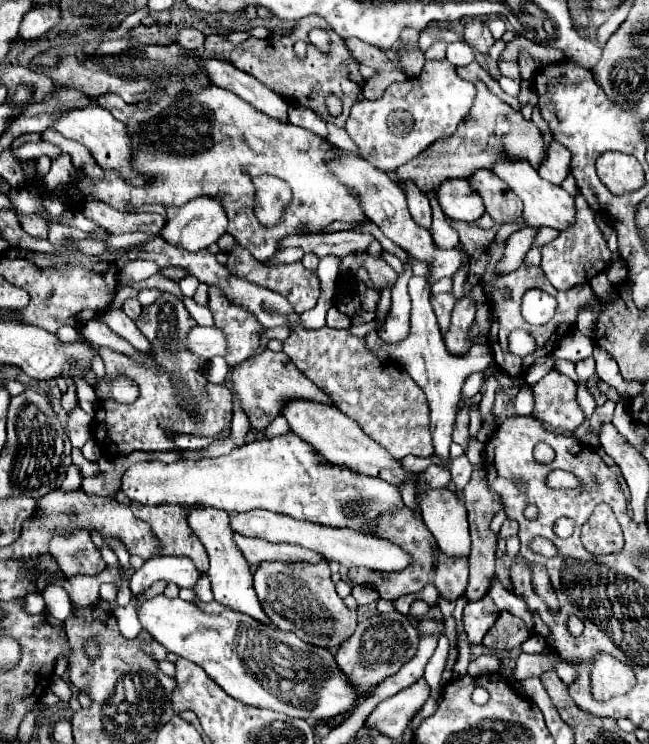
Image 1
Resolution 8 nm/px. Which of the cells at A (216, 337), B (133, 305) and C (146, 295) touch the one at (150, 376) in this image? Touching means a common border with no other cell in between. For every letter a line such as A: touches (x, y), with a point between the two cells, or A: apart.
A: touches (190, 349)
B: touches (140, 314)
C: touches (153, 302)

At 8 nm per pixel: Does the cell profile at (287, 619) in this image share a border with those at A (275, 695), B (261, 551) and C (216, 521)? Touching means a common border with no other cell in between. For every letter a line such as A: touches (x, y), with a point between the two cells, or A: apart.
A: touches (302, 639)
B: touches (292, 562)
C: touches (260, 601)

